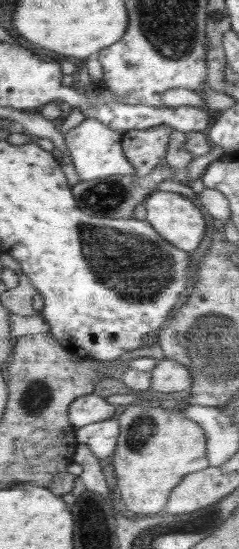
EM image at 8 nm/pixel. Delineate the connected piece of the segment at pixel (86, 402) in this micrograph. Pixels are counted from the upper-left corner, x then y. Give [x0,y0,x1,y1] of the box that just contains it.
[67,393,119,429]

